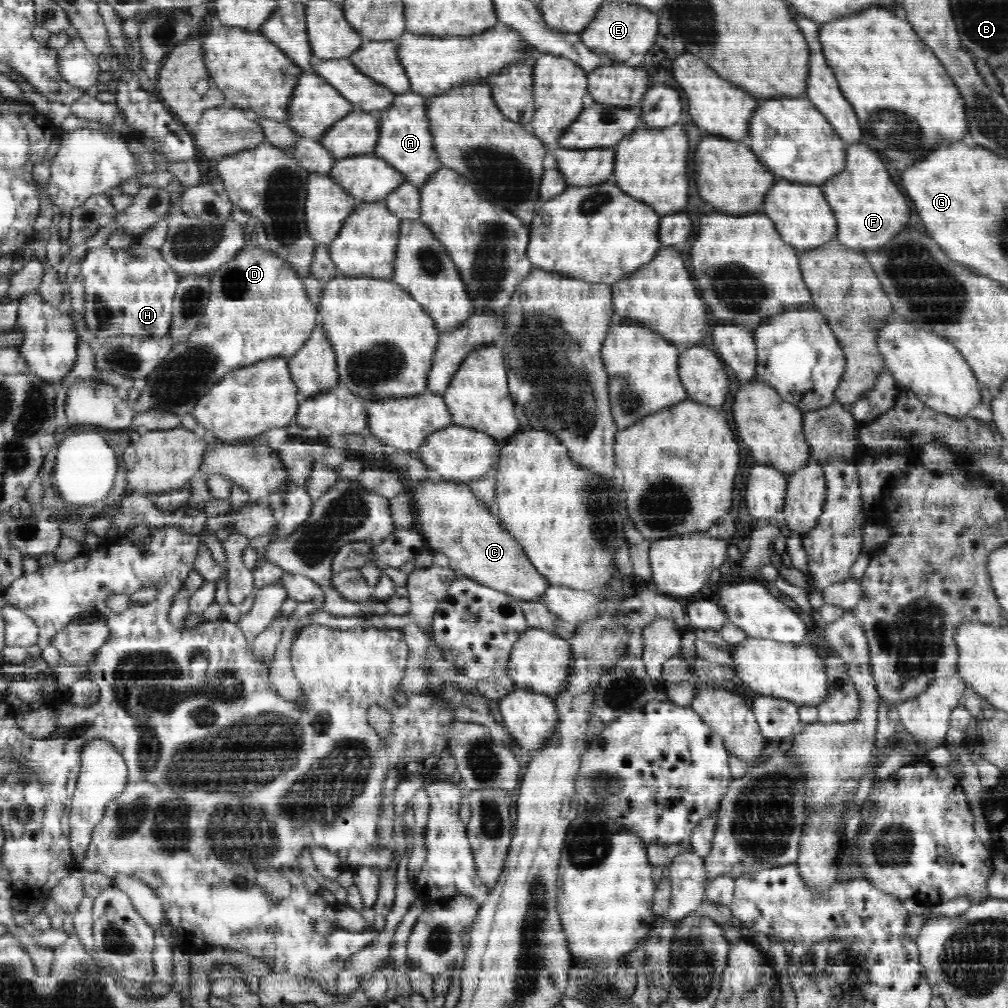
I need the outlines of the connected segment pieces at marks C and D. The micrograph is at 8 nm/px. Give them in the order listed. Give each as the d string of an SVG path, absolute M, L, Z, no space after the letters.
M420 482L408 489L415 507L416 526L427 541L428 549L432 552L443 552L449 559L449 567L458 571L459 575L477 580L480 584L508 593L520 601L538 601L546 594L551 584L542 576L527 553L519 543L499 522L498 517L492 516L482 501L468 486L458 486L454 482Z
M248 246L248 248L240 250L240 254L236 254L236 258L234 258L232 262L224 264L224 267L221 267L216 273L210 276L210 297L208 306L206 306L198 328L192 333L192 336L188 338L188 342L173 346L172 352L169 352L165 356L165 359L146 378L147 384L140 392L140 398L137 398L135 402L132 403L132 411L136 414L140 411L147 411L148 409L160 409L160 411L172 412L180 416L192 414L198 400L207 394L214 384L218 384L224 376L228 375L228 372L255 363L256 361L266 360L269 357L291 357L296 351L299 351L300 348L303 347L303 344L310 338L313 328L318 325L318 313L318 306L314 305L308 299L303 278L291 268L291 262L284 261L278 254L268 252L264 247Z

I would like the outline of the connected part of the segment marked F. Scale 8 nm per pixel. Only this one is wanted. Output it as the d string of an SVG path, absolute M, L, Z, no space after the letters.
M864 142L847 144L847 166L822 186L828 204L839 221L836 240L854 251L876 251L887 246L908 226L910 200L900 192L888 173L882 158Z

